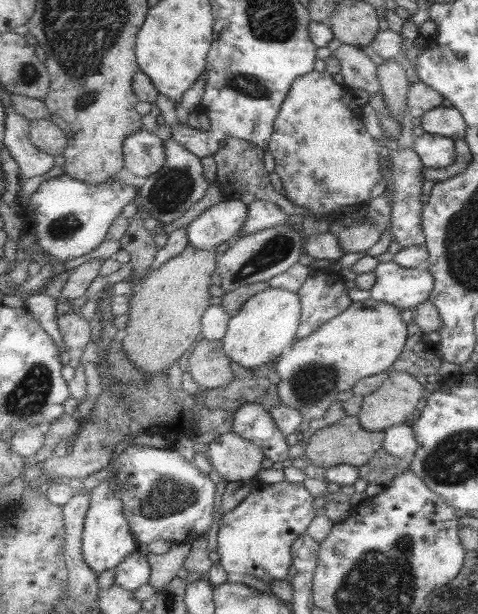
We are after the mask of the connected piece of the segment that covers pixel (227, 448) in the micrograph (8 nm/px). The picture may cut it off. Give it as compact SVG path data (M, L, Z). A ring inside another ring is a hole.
M232 431L212 441L206 457L223 479L238 482L255 478L266 455L262 447Z

